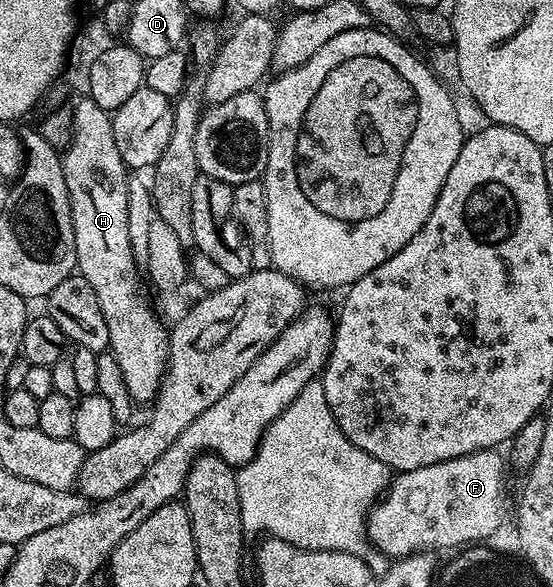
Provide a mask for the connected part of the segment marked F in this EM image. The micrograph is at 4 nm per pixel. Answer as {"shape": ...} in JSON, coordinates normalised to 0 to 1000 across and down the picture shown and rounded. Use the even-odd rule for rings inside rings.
{"shape":[[[901,767],[857,768],[841,779],[769,792],[769,799],[720,804],[696,842],[664,877],[671,928],[709,954],[807,932],[835,934],[881,922],[917,884],[917,792]]]}

